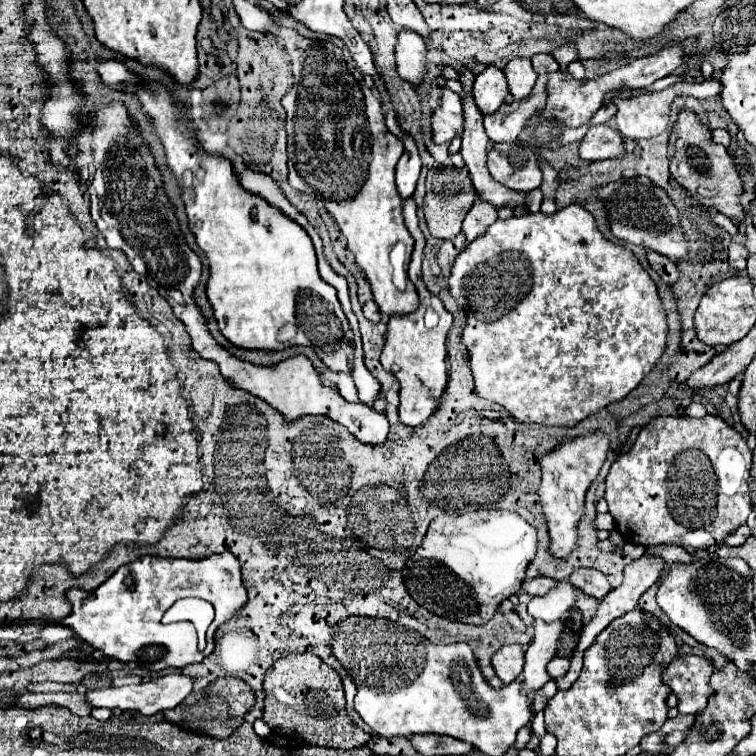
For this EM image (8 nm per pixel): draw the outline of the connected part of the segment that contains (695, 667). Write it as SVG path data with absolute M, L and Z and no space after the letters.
M677 655L669 669L663 671L663 681L677 697L679 713L701 713L707 699L713 695L709 679L715 671L715 663L701 655Z

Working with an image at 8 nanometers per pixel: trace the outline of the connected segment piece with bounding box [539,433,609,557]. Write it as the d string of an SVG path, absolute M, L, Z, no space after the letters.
M591 433L587 437L577 437L577 439L565 441L555 451L551 451L539 459L541 471L543 471L539 497L541 497L545 519L549 523L549 535L551 535L549 553L553 557L567 557L575 549L577 523L583 517L585 491L591 485L591 481L597 477L597 473L605 461L607 449L609 449L607 435Z

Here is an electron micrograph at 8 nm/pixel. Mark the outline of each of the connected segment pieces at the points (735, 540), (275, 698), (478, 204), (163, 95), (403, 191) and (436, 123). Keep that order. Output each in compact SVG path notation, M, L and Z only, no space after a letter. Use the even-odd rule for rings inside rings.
M741 525L735 533L731 533L731 535L727 535L727 539L725 539L725 543L727 545L743 545L745 543L745 539L751 535L751 529L749 529L749 525Z
M297 653L275 661L265 673L263 693L263 721L271 727L273 735L283 735L291 739L301 737L311 745L335 749L363 747L371 739L371 735L361 731L345 715L345 695L341 677L321 659L317 659L317 655Z
M475 201L475 205L471 207L471 211L467 213L465 221L463 221L463 233L467 237L465 245L469 245L473 239L481 237L489 225L493 225L497 221L497 209L493 205L489 205L487 201Z
M161 85L161 91L157 93L157 99L153 101L141 101L143 111L151 115L155 121L157 135L161 137L167 153L167 163L171 171L177 177L177 183L183 191L185 211L189 217L189 227L195 233L197 245L205 251L211 267L211 275L207 281L207 297L213 305L215 319L219 323L221 333L237 347L247 349L283 349L291 345L289 341L279 341L279 331L285 325L293 325L293 345L297 345L297 335L305 331L305 323L301 323L301 315L309 315L309 323L317 319L317 315L329 315L329 319L337 319L337 327L345 331L345 335L353 335L349 329L349 323L341 311L341 305L337 301L335 289L327 285L319 273L317 273L317 259L315 249L311 243L311 237L307 231L297 225L293 219L289 219L281 209L269 205L263 197L247 191L241 187L239 177L231 165L229 159L221 155L209 155L203 149L203 155L187 155L189 149L189 107L183 103L177 103L165 85ZM187 175L191 175L191 185L187 185Z
M411 137L411 151L405 151L397 163L397 191L403 199L407 199L409 195L413 195L417 179L419 179L419 171L421 171L421 157L417 151L417 143Z
M443 89L441 105L433 111L431 123L435 143L451 143L455 137L461 137L465 125L461 97L451 89Z

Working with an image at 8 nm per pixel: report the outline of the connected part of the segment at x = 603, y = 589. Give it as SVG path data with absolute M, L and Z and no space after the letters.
M585 567L577 569L577 571L573 571L573 575L569 575L569 583L597 599L603 599L611 591L605 575L597 569L585 569Z

